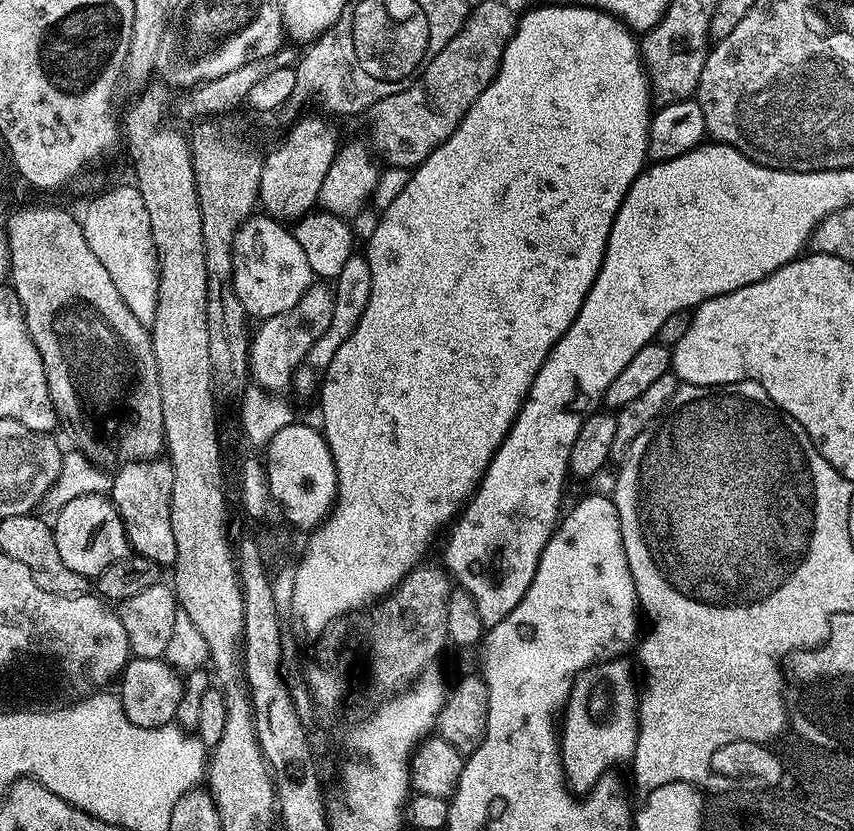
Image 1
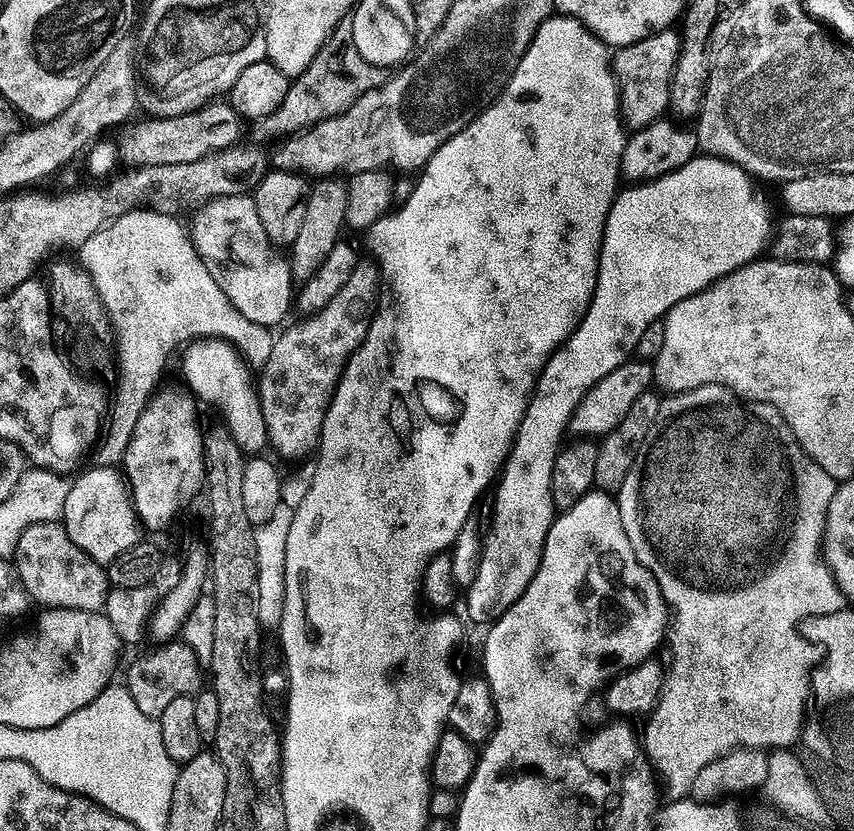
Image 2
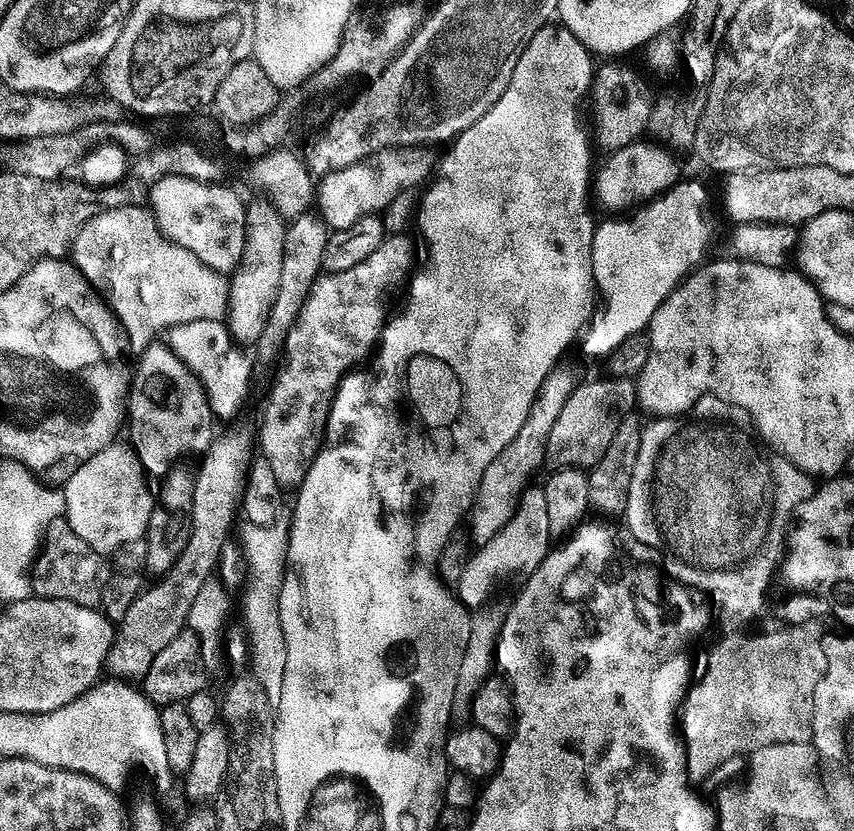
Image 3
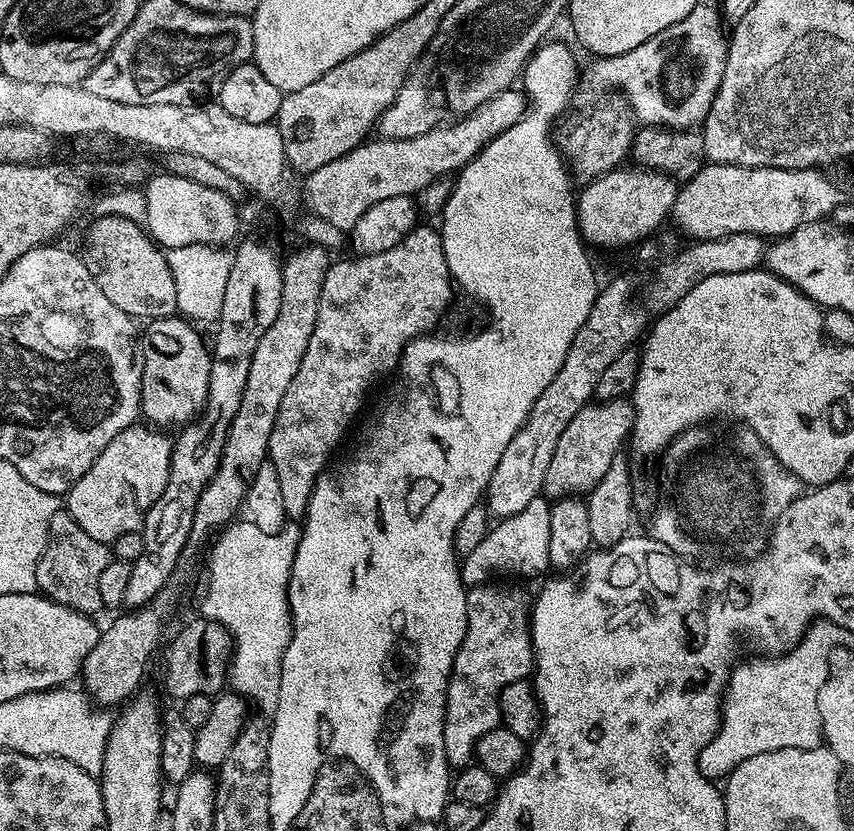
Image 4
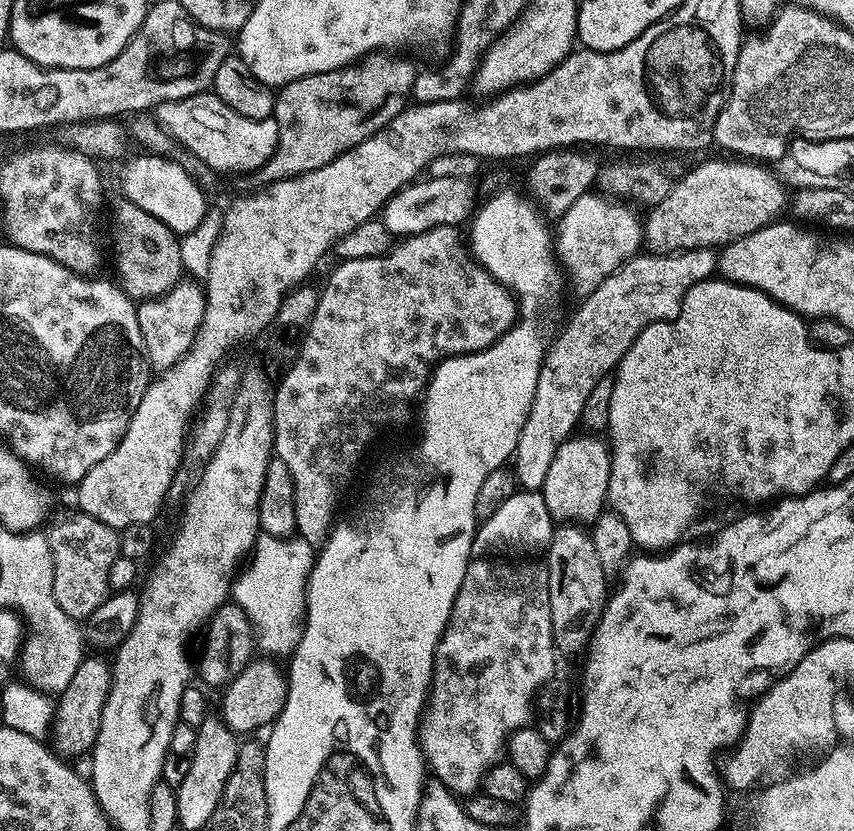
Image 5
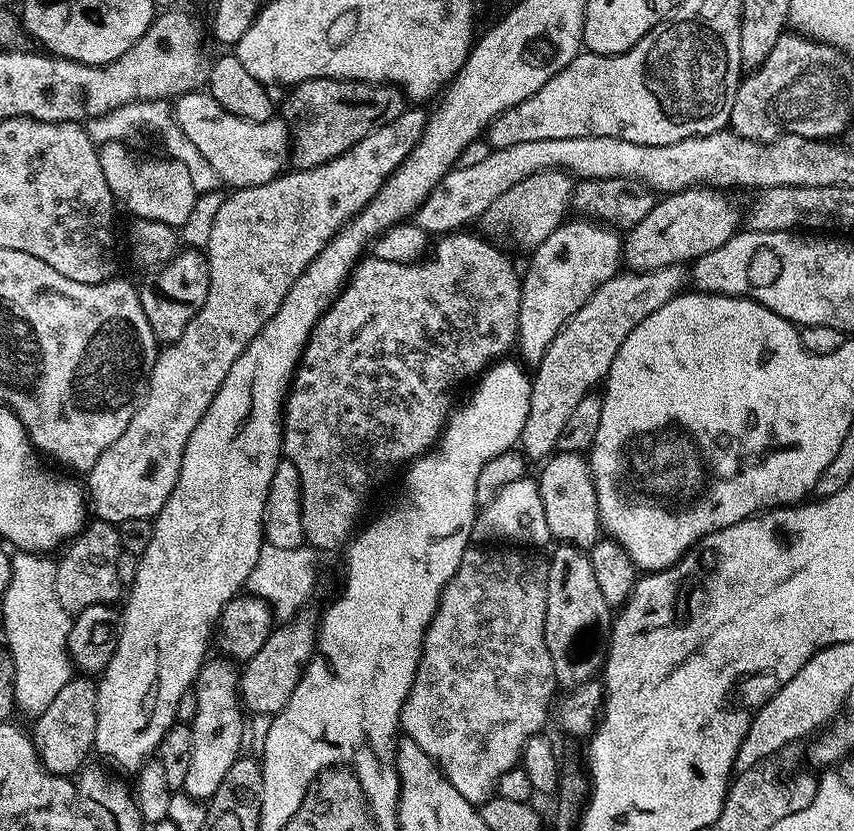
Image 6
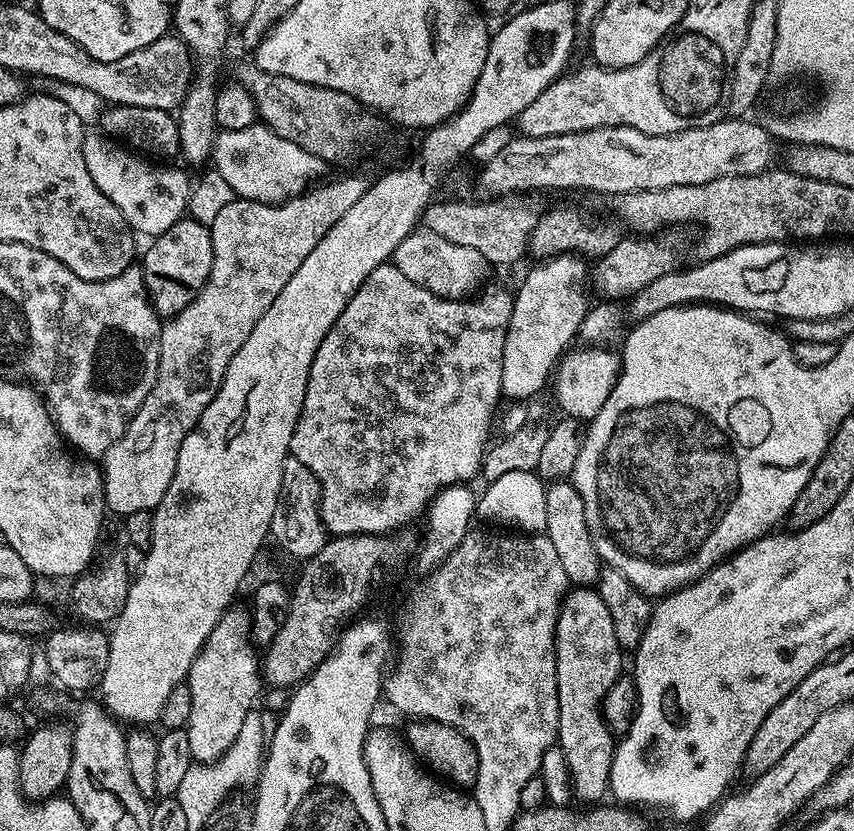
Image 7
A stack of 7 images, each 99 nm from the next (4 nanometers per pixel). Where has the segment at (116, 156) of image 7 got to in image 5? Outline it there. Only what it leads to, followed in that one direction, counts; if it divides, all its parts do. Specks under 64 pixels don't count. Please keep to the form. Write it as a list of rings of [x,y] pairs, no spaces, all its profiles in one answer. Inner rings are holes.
[[[145,154],[124,168],[123,195],[142,210],[164,222],[172,232],[187,234],[195,230],[207,216],[210,201],[204,197],[205,189],[178,162],[167,156]]]

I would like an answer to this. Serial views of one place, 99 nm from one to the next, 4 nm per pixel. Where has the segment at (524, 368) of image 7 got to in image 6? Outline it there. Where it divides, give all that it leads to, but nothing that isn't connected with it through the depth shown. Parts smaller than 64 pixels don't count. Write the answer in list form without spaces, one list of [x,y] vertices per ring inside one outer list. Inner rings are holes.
[[[591,218],[575,219],[560,224],[546,242],[531,249],[532,265],[522,276],[516,342],[519,359],[528,366],[542,362],[550,342],[554,342],[564,323],[586,306],[598,286],[610,282],[610,278],[614,278],[622,268],[621,233],[615,227]]]

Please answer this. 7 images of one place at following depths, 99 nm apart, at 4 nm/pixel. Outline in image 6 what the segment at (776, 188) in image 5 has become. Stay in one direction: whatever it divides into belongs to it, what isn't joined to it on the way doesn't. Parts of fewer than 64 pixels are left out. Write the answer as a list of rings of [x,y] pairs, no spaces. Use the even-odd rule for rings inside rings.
[[[713,186],[687,188],[681,192],[673,192],[657,199],[654,210],[638,222],[638,226],[627,229],[626,239],[622,244],[622,256],[627,267],[634,272],[653,272],[666,266],[691,265],[698,258],[710,254],[710,250],[718,250],[731,236],[735,236],[742,224],[742,212],[732,205],[727,191]]]

